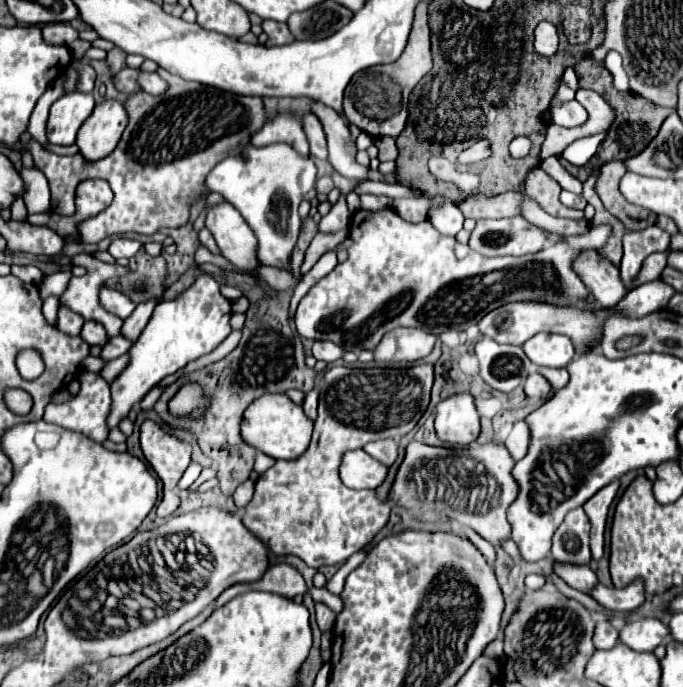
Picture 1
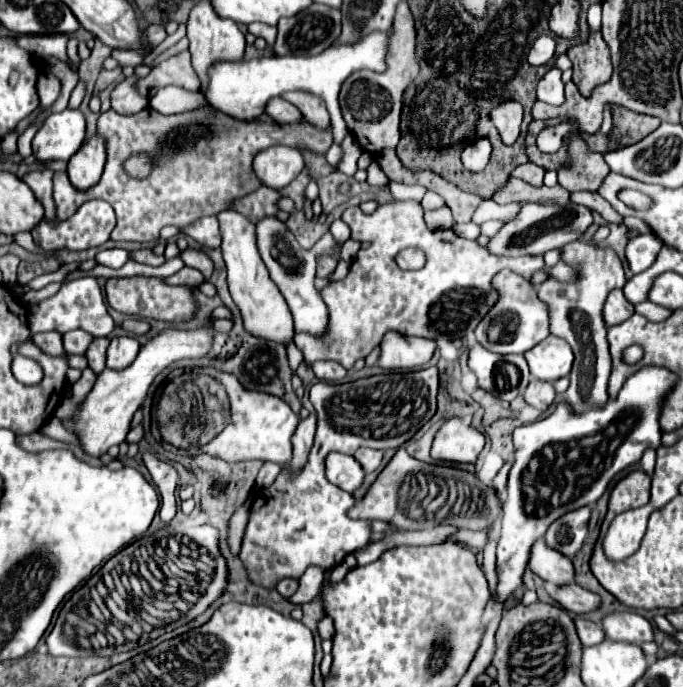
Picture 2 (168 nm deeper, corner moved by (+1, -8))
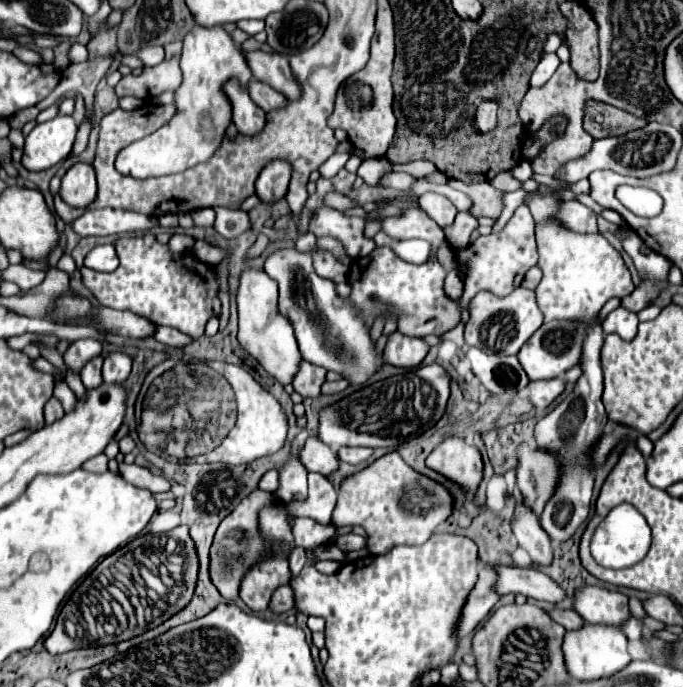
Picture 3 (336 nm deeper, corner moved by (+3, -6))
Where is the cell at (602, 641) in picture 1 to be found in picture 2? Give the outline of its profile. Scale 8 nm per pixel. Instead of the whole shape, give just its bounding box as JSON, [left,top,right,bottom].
[575,619,605,647]

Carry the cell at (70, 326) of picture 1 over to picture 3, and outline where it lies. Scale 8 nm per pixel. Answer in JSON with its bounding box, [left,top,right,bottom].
[63,339,101,373]

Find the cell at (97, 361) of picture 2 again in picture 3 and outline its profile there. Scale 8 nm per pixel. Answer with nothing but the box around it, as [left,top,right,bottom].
[81,357,103,389]

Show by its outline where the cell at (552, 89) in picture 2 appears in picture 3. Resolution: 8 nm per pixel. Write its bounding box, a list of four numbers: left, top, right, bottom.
[531,53,559,87]

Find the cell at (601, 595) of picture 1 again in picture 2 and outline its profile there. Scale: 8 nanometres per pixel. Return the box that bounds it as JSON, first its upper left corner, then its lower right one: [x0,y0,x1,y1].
[549,583,601,613]

